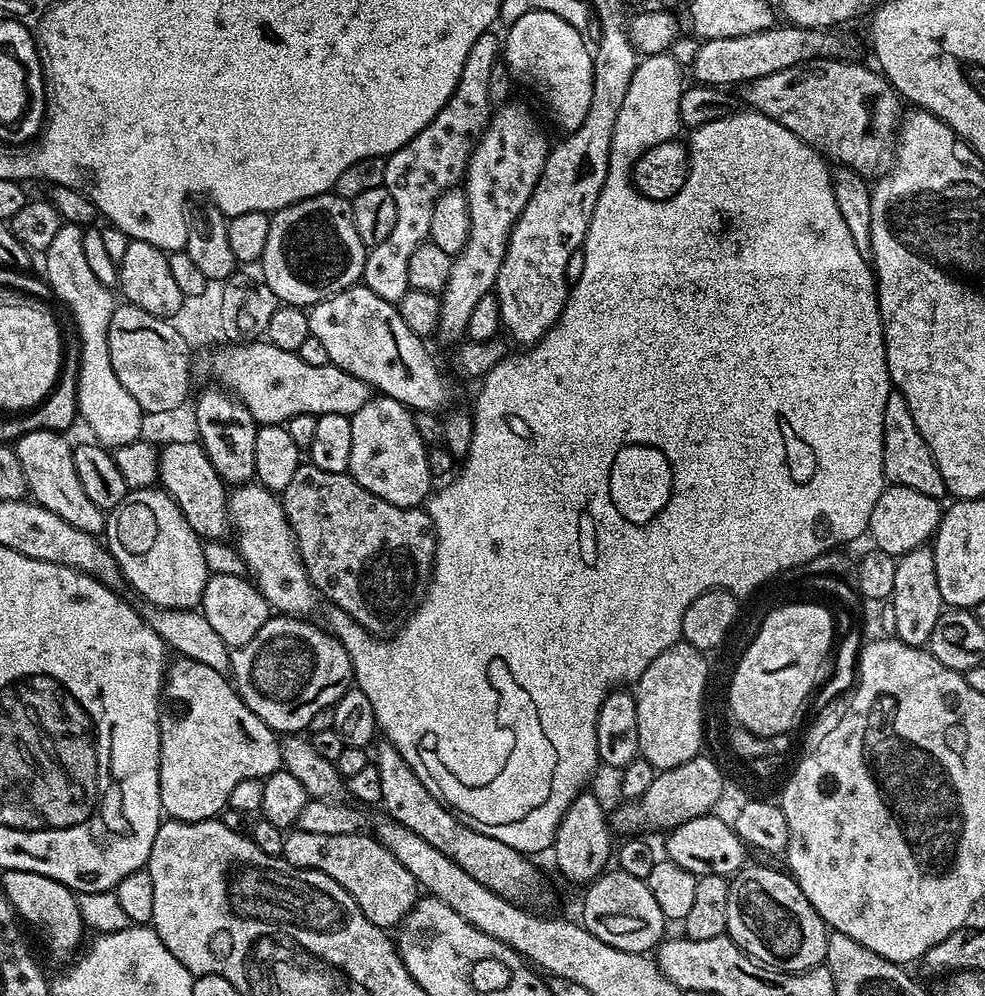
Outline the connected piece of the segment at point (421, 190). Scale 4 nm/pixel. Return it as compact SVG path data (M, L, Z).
M489 30L478 34L477 40L474 41L474 46L470 46L470 54L466 54L466 66L462 66L462 74L458 78L458 86L452 89L450 98L442 106L442 110L438 110L438 114L431 120L426 127L418 130L418 134L414 134L414 138L410 138L397 152L391 153L386 159L386 174L384 175L384 188L390 190L390 198L394 198L394 207L398 210L398 218L394 221L394 230L390 230L389 236L382 242L378 242L378 246L367 249L364 257L364 275L362 283L364 287L374 290L374 294L378 294L378 298L386 298L393 302L398 302L402 298L402 294L406 294L409 290L408 275L406 274L406 266L410 266L410 254L414 254L414 250L418 250L420 244L428 240L428 231L430 230L430 214L434 214L434 202L438 202L438 198L445 192L447 188L457 187L464 179L464 173L468 171L468 157L471 156L476 144L480 141L480 135L484 133L484 127L487 126L492 118L494 106L490 102L490 70L494 70L494 66L502 56L502 40L498 35L495 36L495 31Z

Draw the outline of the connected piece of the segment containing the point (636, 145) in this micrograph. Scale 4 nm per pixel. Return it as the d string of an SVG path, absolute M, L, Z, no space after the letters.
M660 53L643 57L636 65L634 77L626 90L625 100L618 110L614 124L614 137L611 139L610 158L607 174L624 176L632 180L632 168L643 153L662 142L675 139L682 130L678 102L683 92L682 68L671 53Z

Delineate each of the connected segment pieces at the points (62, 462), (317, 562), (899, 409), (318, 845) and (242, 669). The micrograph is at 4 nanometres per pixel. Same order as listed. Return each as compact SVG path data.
M43 428L37 432L26 434L15 441L14 447L18 454L18 462L22 464L22 474L26 474L27 491L35 503L41 504L46 510L54 510L54 514L58 514L58 518L70 522L70 526L78 526L78 530L99 537L104 531L106 513L98 506L94 506L94 502L90 502L86 490L82 490L82 482L78 482L78 473L74 471L73 445L67 444L64 439L65 437L61 433L47 432Z
M301 462L298 470L294 470L294 479L291 480L290 486L286 486L286 490L282 493L282 503L286 518L290 522L290 530L294 534L297 546L300 547L300 557L306 566L308 577L311 578L312 584L316 587L317 593L327 603L336 604L342 610L346 610L346 614L350 614L350 618L354 618L354 622L361 624L371 636L381 638L395 636L423 602L424 595L428 592L428 583L432 580L432 567L436 561L436 531L432 525L430 514L423 507L403 508L402 506L394 506L390 502L370 494L370 490L363 488L348 472L318 470L318 466L314 466L310 462Z
M895 390L889 392L886 414L882 414L882 466L885 481L889 485L910 486L910 490L918 490L918 494L930 494L930 498L935 500L940 500L945 495L942 474L934 462L930 446L926 446L926 438L918 434L914 414L910 414L906 398L902 398L902 394Z
M289 831L284 838L284 859L295 868L309 868L334 878L354 902L374 922L374 926L392 930L403 920L404 915L416 905L418 885L416 879L390 854L386 845L380 843L375 835L364 836L360 832L350 834L306 834Z
M273 615L264 623L262 630L258 630L258 634L250 638L250 642L246 642L241 648L231 649L230 652L230 679L237 694L277 734L303 733L310 718L314 718L318 710L335 706L342 694L346 694L354 684L352 659L348 657L343 644L331 632L321 625L320 629L312 622L311 619L299 616Z

